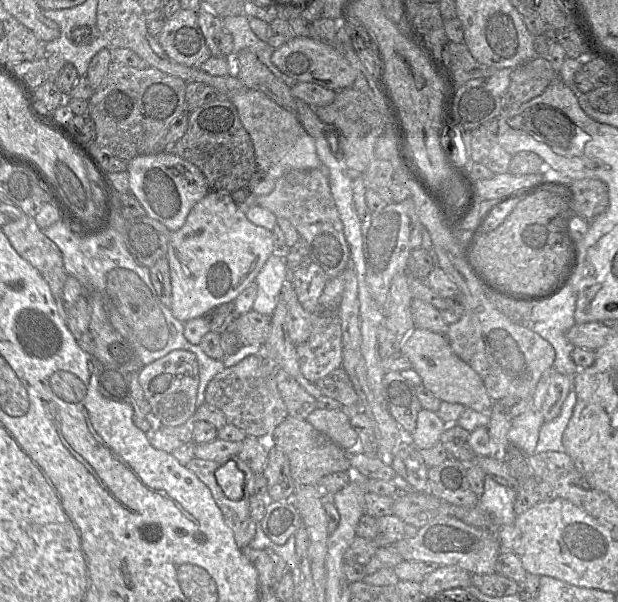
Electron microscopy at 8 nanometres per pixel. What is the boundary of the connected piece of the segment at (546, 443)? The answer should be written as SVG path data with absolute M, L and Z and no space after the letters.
M572 389L562 404L560 414L552 421L545 422L542 425L535 448L536 454L547 451L565 453L562 435L572 416L576 400L576 392Z

